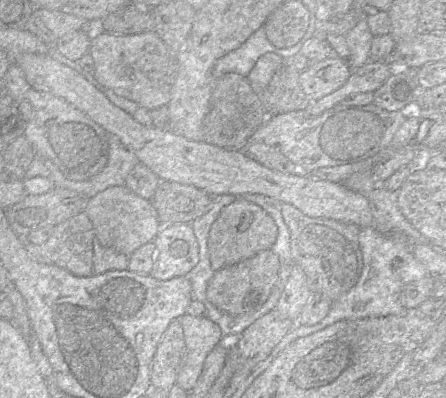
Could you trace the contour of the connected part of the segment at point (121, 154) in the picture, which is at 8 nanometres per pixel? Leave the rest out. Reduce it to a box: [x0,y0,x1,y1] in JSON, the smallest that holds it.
[43,134,139,198]

